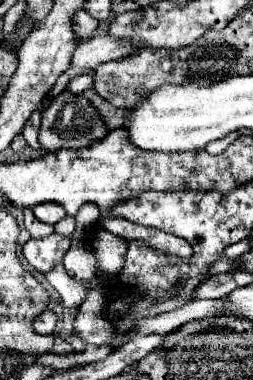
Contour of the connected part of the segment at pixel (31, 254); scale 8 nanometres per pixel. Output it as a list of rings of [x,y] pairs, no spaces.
[[[49,235],[43,239],[29,239],[23,245],[23,257],[27,259],[27,263],[39,271],[39,273],[47,273],[53,269],[55,263],[63,261],[63,255],[67,253],[67,249],[71,247],[71,239],[63,237],[63,235]]]

